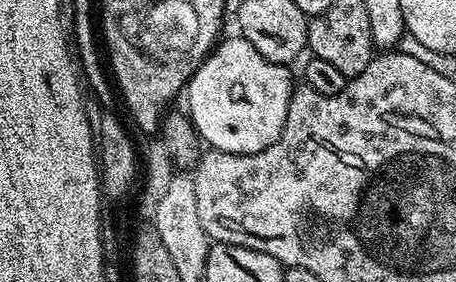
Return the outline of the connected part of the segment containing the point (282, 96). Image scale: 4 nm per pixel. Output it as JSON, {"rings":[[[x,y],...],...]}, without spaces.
{"rings":[[[241,38],[223,39],[202,61],[202,65],[194,71],[188,87],[184,92],[184,100],[190,103],[188,117],[197,135],[206,140],[215,152],[231,152],[237,156],[256,154],[276,142],[284,130],[284,122],[288,114],[288,102],[292,91],[290,84],[291,69],[284,64],[268,62],[252,42]]]}

